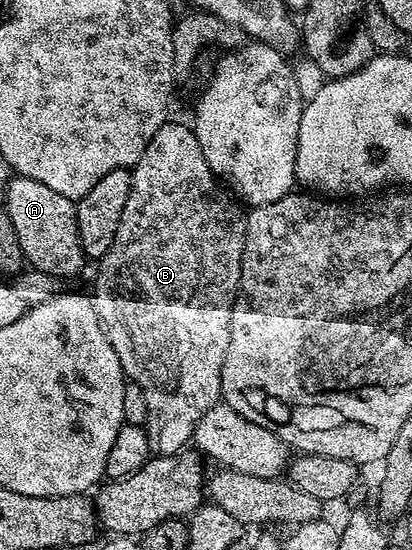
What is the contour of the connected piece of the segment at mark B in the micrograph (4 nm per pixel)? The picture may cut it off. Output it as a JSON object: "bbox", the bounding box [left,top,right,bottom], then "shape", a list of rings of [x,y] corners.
{"bbox":[92,123,246,455],"shape":[[[167,123],[162,125],[160,131],[156,131],[156,135],[152,135],[144,155],[140,155],[140,159],[132,167],[128,203],[124,203],[124,215],[120,215],[120,227],[116,231],[112,247],[108,247],[106,254],[97,262],[98,278],[95,279],[94,290],[92,290],[98,317],[102,320],[108,339],[120,359],[123,373],[133,384],[139,385],[144,391],[144,399],[148,403],[148,415],[144,428],[148,439],[156,446],[159,454],[177,455],[183,452],[193,442],[194,432],[202,416],[213,405],[219,404],[222,395],[224,351],[228,351],[228,335],[232,327],[232,307],[236,304],[238,284],[242,274],[245,238],[246,219],[243,206],[223,188],[218,177],[210,169],[208,159],[205,158],[205,152],[201,149],[201,143],[197,141],[197,135],[194,134],[193,128],[189,124]]]}

